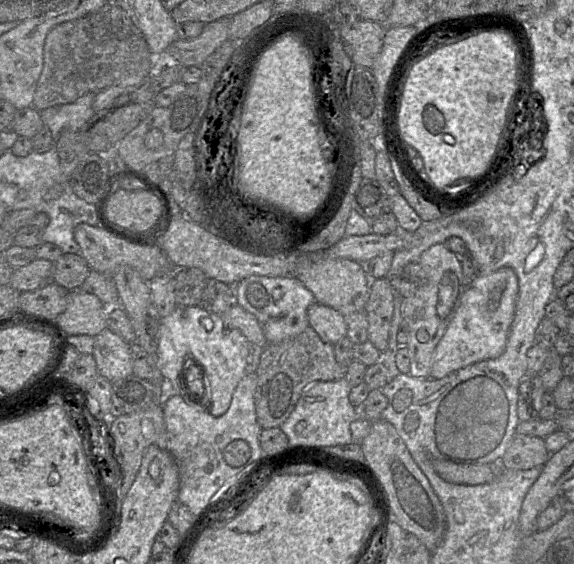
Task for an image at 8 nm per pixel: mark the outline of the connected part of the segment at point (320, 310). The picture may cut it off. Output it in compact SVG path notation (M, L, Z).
M313 303L307 310L309 326L325 343L334 345L347 336L347 323L345 316L337 310Z

